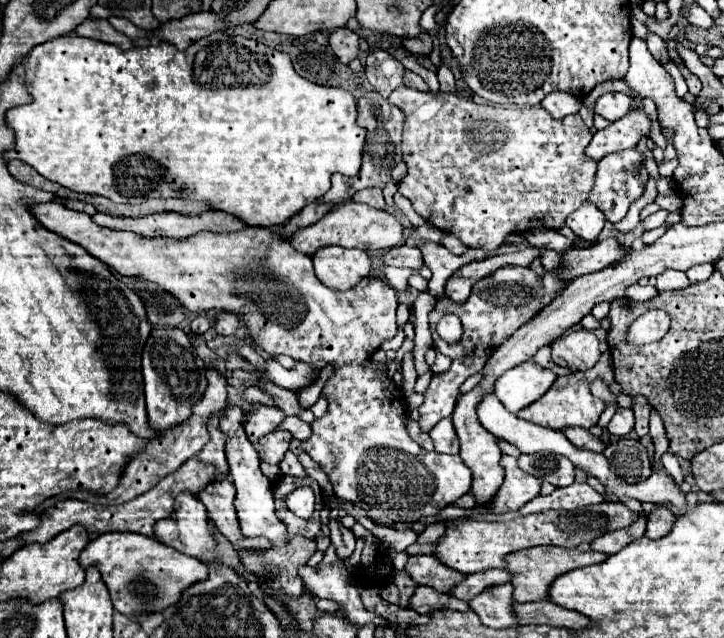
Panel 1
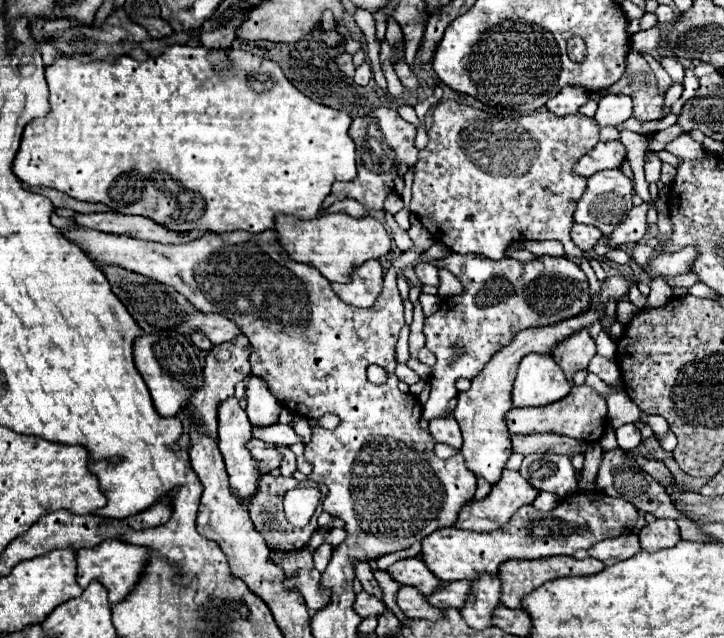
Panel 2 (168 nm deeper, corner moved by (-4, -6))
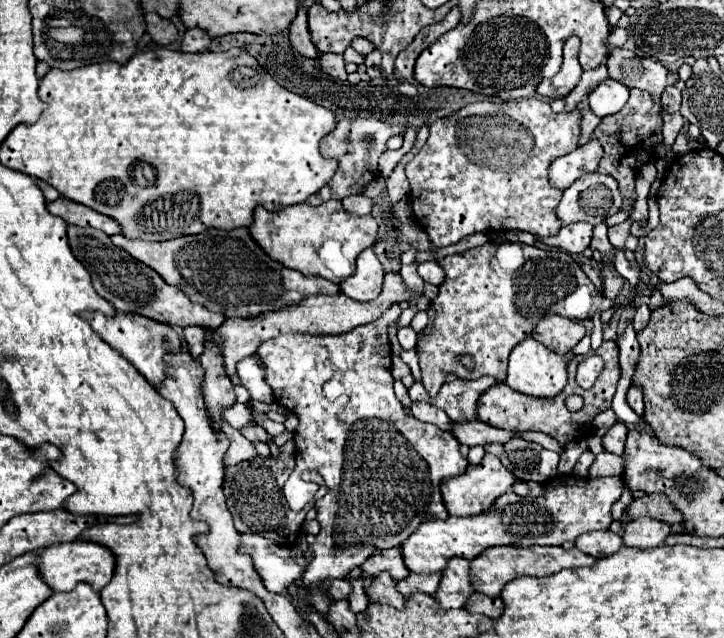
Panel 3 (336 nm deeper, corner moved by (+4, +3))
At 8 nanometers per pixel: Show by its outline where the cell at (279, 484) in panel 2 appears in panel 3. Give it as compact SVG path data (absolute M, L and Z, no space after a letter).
M291 439L280 448L279 459L271 455L267 459L258 457L258 459L252 459L252 463L238 463L238 465L226 467L222 487L224 487L228 511L232 513L232 519L240 533L266 535L266 539L272 539L284 547L292 547L296 543L298 531L306 517L306 509L300 513L294 513L288 507L286 499L282 497L282 485L286 483L286 479L295 466L294 454L295 443Z

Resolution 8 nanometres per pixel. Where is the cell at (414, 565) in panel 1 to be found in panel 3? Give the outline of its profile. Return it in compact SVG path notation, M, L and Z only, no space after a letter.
M388 549L388 551L376 551L376 555L372 555L372 559L366 559L364 565L360 565L360 569L366 575L378 575L382 571L390 573L390 577L394 581L404 579L410 571L404 565L404 559L400 555L400 549Z

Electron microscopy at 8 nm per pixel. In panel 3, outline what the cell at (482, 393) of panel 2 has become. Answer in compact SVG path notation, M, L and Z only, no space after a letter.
M482 377L476 381L450 381L444 383L436 397L430 399L434 407L440 407L446 411L446 415L452 421L464 421L464 419L476 419L476 403L478 397L496 383L494 377Z

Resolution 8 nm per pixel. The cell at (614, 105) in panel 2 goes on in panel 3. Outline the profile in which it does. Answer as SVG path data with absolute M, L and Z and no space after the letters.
M606 79L590 93L590 109L598 117L618 113L628 101L628 87L620 81Z

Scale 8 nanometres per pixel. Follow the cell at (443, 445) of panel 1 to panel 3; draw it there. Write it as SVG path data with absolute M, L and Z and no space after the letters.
M414 401L410 405L410 411L418 421L432 423L432 425L444 429L444 431L450 431L450 427L452 427L452 421L448 419L448 415L444 411L440 411L440 409L436 409L434 405L426 403L426 401Z

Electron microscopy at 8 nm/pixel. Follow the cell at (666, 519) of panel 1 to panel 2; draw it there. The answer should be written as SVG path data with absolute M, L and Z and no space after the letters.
M656 520L652 524L646 524L640 532L640 546L646 552L658 552L662 548L670 548L680 540L680 532L678 532L678 524L676 520Z

